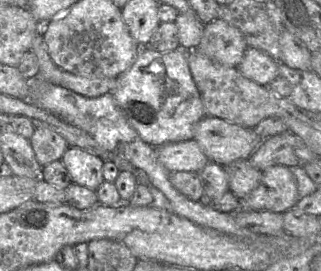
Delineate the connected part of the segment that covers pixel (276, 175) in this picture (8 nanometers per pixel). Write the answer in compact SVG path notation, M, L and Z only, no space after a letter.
M273 165L262 171L260 184L245 198L240 208L284 213L298 201L297 183L289 167Z

